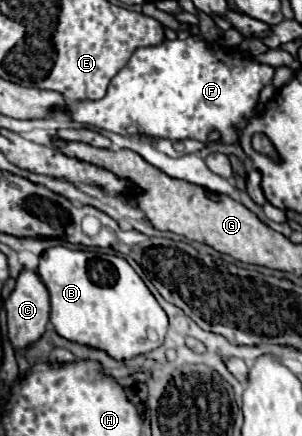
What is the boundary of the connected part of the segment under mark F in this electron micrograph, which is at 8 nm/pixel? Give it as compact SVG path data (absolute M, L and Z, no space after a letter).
M191 35L187 39L175 39L175 41L163 41L155 47L143 47L137 49L129 63L111 79L109 89L103 99L91 101L67 101L63 111L53 111L53 115L67 115L79 123L113 131L119 135L151 135L151 137L163 137L171 141L183 141L183 139L195 139L201 143L207 143L209 131L217 129L221 133L223 143L235 143L243 131L243 127L253 117L255 105L259 101L259 93L265 85L271 83L275 69L251 59L217 59L217 55L201 41L201 37Z

